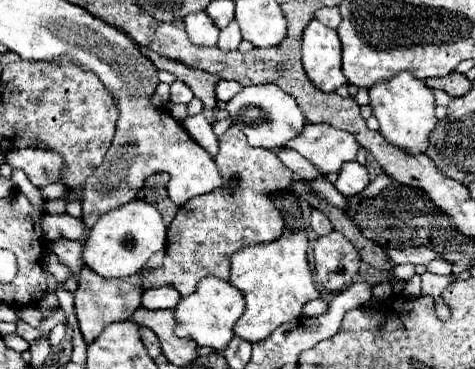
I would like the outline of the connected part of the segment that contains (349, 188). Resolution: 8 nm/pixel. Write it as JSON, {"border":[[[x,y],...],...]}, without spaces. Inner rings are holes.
{"border":[[[354,160],[354,162],[344,162],[342,164],[342,168],[338,172],[338,180],[336,180],[334,186],[344,196],[356,196],[368,186],[368,182],[370,182],[368,170]]]}

